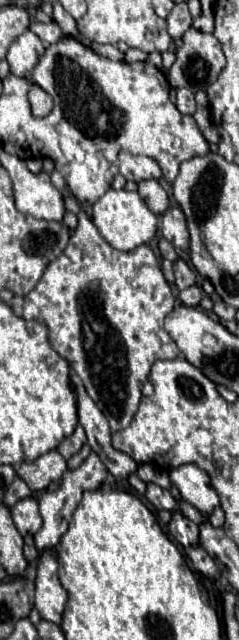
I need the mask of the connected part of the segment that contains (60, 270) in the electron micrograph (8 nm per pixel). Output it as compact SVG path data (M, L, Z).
M80 212L80 214L78 214L78 228L72 232L70 244L66 246L66 250L64 250L54 262L50 262L50 264L46 266L46 270L44 270L40 282L36 284L36 288L24 298L24 318L26 318L26 320L42 320L42 322L48 326L52 348L72 364L72 368L74 368L76 376L82 380L82 384L84 384L84 388L86 388L86 392L88 392L88 396L96 402L96 406L98 406L98 408L102 410L102 414L108 418L112 432L118 432L118 430L126 428L126 426L132 422L132 418L134 418L134 414L136 414L136 410L138 410L140 398L142 398L142 392L140 392L140 390L142 390L144 382L148 380L148 374L150 374L152 364L154 364L156 360L162 360L162 358L164 358L164 360L172 360L172 358L178 358L178 356L180 356L180 352L178 352L174 340L170 340L168 332L164 330L164 318L166 318L166 314L172 312L174 304L176 304L176 300L174 300L174 294L172 294L172 290L170 290L170 286L168 286L168 282L166 282L166 278L161 270L160 259L156 258L156 254L152 252L150 246L142 244L142 246L138 246L136 250L118 252L118 250L114 250L114 248L100 236L100 232L98 232L96 226L92 224L92 220L86 216L86 212Z

